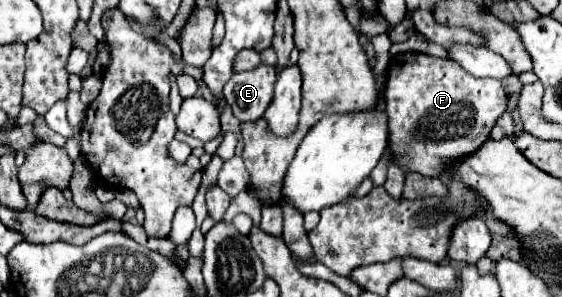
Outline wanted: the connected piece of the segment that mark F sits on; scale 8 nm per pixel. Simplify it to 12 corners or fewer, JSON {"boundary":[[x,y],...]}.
{"boundary":[[426,53],[390,57],[402,171],[450,175],[508,107],[496,79]]}

